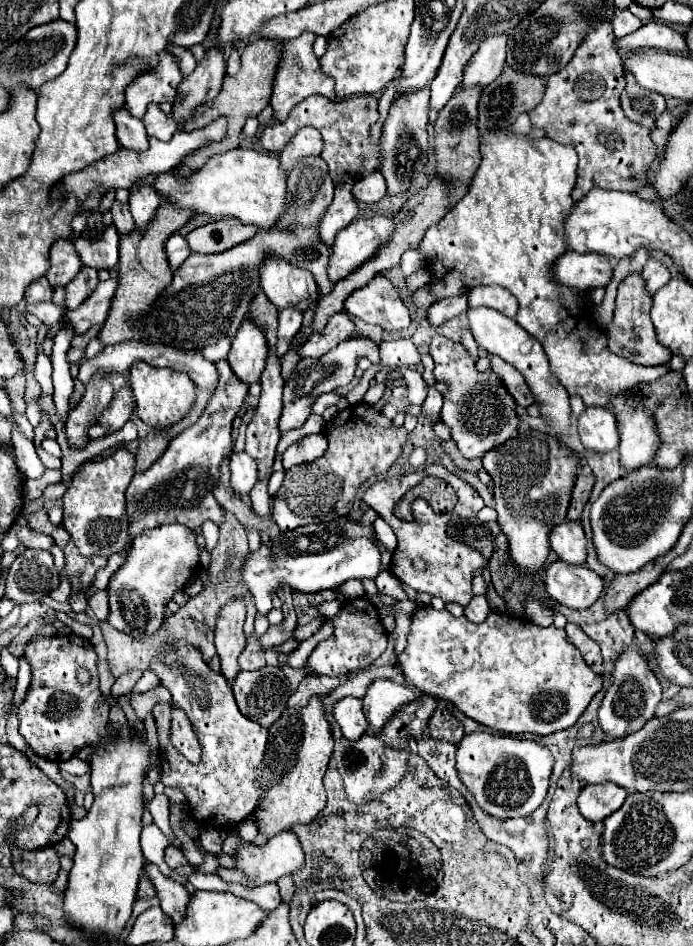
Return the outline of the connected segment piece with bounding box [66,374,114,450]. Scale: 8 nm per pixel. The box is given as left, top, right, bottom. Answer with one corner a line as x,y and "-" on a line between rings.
98,374
92,378
92,382
86,386
86,394
82,400
70,410
66,420
66,436
68,444
74,450
82,450
88,438
88,428
98,424
98,418
102,416
104,408
108,408
110,400
114,396
112,384
108,382
108,374

